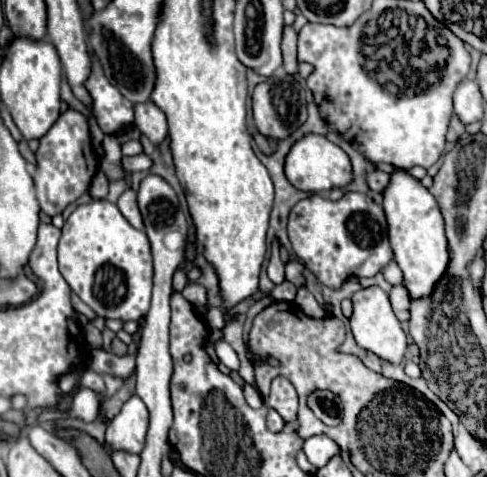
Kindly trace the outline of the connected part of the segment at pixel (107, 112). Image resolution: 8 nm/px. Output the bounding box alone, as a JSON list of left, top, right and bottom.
[86,62,134,134]

